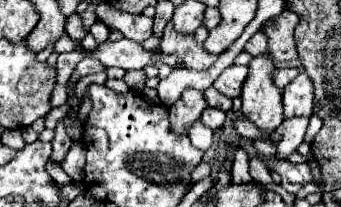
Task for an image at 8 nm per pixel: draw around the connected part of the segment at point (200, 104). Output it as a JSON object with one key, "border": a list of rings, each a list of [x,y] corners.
{"border":[[[194,88],[184,90],[184,94],[178,98],[178,102],[174,106],[170,106],[172,128],[178,134],[186,134],[190,124],[200,118],[200,114],[206,106],[208,104],[206,104],[206,98],[204,98],[202,90],[194,90]]]}

